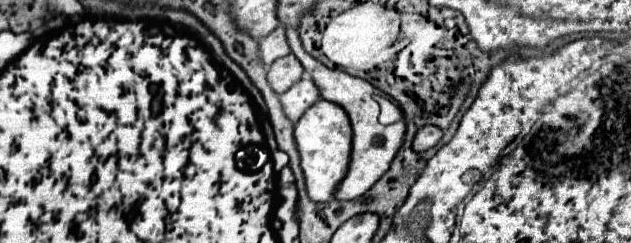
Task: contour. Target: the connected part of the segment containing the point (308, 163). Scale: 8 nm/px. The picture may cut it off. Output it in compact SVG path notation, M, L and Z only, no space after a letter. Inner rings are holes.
M317 100L295 124L295 140L301 154L301 168L307 180L309 198L315 202L333 200L333 192L341 184L341 178L347 176L351 162L351 122L347 112L329 100Z

